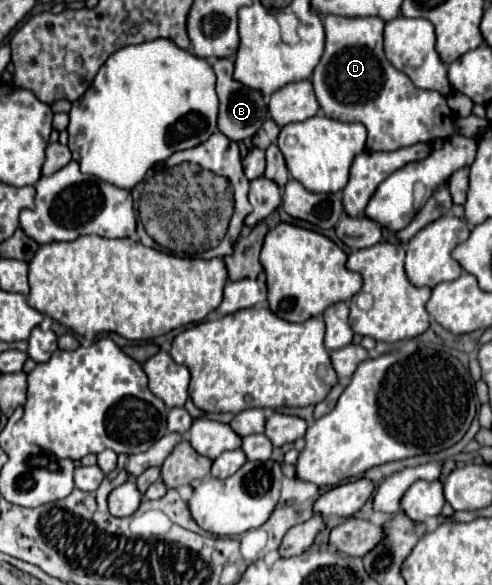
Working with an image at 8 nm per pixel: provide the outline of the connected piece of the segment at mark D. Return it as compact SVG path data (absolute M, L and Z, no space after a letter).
M325 17L325 53L317 63L311 83L315 97L325 117L337 121L359 121L367 127L365 151L397 151L397 147L411 147L413 143L429 143L433 139L447 139L453 135L453 111L445 97L437 91L421 91L411 79L397 71L383 53L383 21L377 17Z

